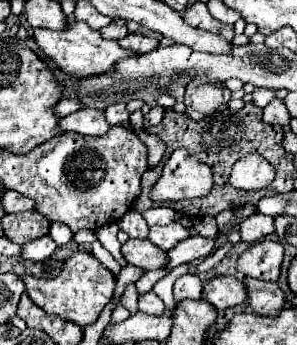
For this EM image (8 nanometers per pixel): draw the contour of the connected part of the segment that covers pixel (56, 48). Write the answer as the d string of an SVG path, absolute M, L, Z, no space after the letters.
M70 20L70 28L66 28L62 32L48 30L48 28L36 28L34 30L34 38L40 44L40 48L44 50L44 54L62 72L76 74L76 76L82 76L82 78L86 78L86 76L100 76L104 72L112 72L118 60L128 58L128 56L138 56L138 52L124 50L114 40L104 40L98 30L92 30L88 24L76 22L76 20Z

